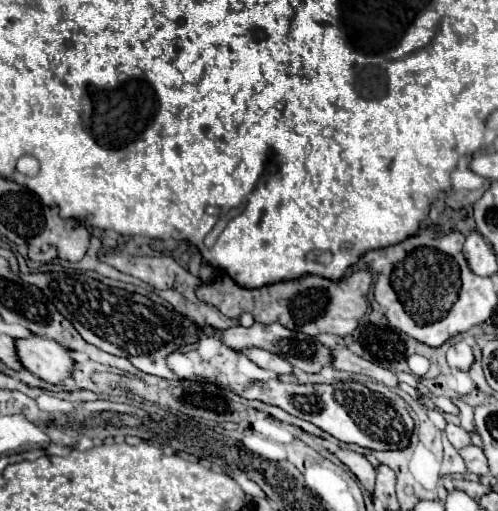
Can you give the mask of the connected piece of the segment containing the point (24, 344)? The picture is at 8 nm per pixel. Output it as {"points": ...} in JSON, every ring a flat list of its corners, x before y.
{"points":[[43,337,17,339,17,355,27,371,51,385,63,385,73,375,73,359,67,349]]}

